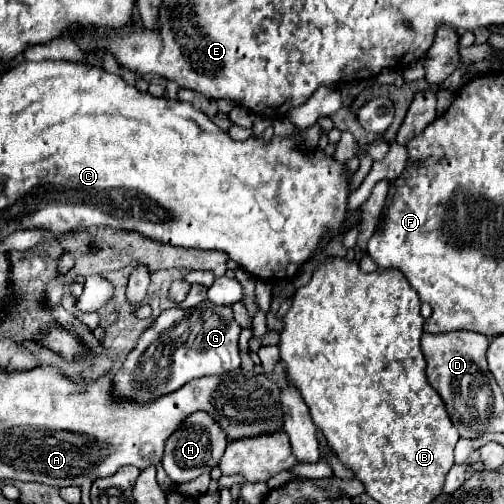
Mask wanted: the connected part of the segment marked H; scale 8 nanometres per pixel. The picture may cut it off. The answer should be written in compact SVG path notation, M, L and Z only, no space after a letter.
M194 413L190 415L182 425L180 429L166 441L166 449L164 449L164 459L162 459L162 465L164 465L164 471L168 473L168 477L176 483L176 485L182 485L182 483L188 483L196 477L200 477L202 473L214 469L218 465L218 461L222 459L222 453L226 451L226 435L220 431L220 427L216 425L216 421L212 421L210 415L206 413Z

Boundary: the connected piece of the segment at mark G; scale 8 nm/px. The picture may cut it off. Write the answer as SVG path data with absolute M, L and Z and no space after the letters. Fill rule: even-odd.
M202 301L192 309L164 309L152 325L140 333L136 347L128 353L122 369L116 373L114 393L136 401L152 401L180 389L192 379L236 371L240 367L238 335L240 325L234 321L230 307Z

